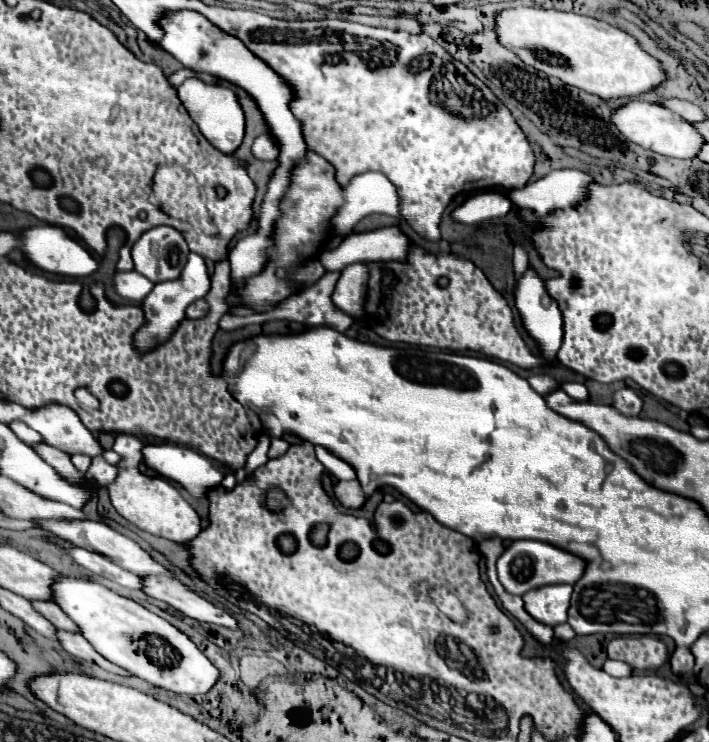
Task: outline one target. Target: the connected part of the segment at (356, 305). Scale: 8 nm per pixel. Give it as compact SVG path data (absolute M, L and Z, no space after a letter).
M364 262L344 268L331 297L334 306L352 317L364 316L368 278L370 278L370 268Z

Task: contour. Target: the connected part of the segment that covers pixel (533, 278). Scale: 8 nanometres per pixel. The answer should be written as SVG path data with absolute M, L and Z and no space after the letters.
M526 270L524 278L520 278L520 282L518 282L516 308L520 312L520 318L522 318L522 324L524 324L526 332L538 344L538 350L540 350L542 358L546 362L554 362L556 356L558 356L558 350L562 346L562 314L558 310L558 304L548 296L542 278L538 278L538 274L534 270Z

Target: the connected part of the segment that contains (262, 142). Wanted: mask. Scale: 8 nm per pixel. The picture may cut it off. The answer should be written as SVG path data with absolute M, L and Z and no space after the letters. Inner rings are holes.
M258 136L252 144L252 156L256 160L266 160L272 162L278 158L278 146L272 136Z

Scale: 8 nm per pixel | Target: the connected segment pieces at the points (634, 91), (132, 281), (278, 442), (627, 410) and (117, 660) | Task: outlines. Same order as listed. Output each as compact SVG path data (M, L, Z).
M506 8L494 16L498 42L514 52L524 64L560 78L600 98L638 96L664 80L656 58L646 54L636 38L610 26L608 22L546 8Z
M132 270L132 272L116 272L114 288L122 298L132 302L142 302L152 292L154 284L146 276Z
M272 438L270 450L268 450L268 458L278 458L278 456L282 456L286 450L288 450L288 442L286 442L286 440L282 440L282 438Z
M624 388L614 394L616 410L620 410L626 416L638 416L642 410L642 404L644 404L642 398L632 388Z
M58 576L52 584L52 600L80 628L82 636L100 656L154 686L178 694L206 694L220 676L216 666L186 634L146 610L142 604L124 598L94 580Z

